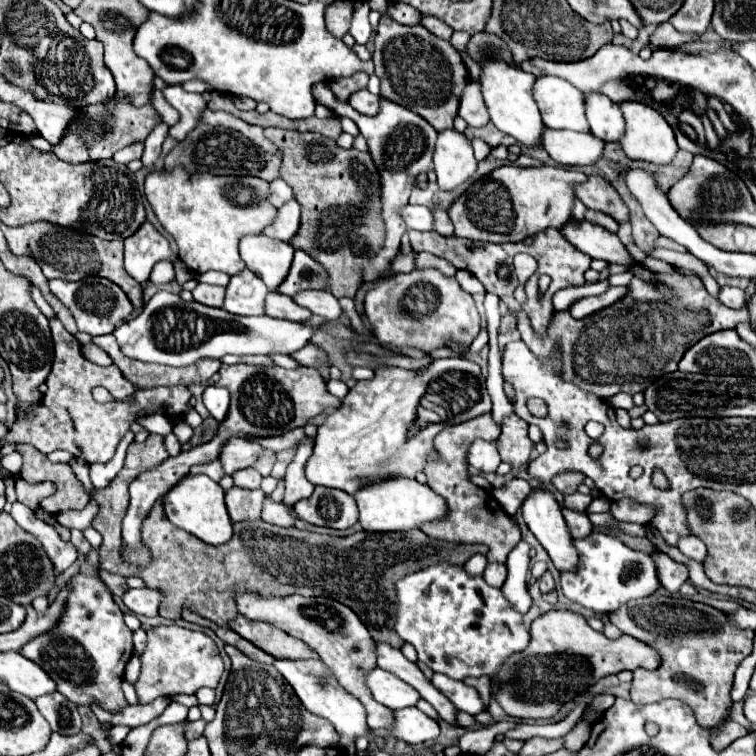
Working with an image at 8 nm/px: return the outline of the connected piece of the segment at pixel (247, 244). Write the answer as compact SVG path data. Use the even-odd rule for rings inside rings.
M265 234L245 236L239 242L239 254L247 268L255 272L271 292L281 286L281 280L289 274L293 262L293 246L273 240Z

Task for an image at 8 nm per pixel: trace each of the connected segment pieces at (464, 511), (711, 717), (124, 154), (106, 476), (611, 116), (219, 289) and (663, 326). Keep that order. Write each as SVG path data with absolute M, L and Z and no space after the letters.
M491 414L467 420L457 426L443 428L435 436L435 448L439 452L439 460L427 464L425 476L429 480L431 490L441 494L447 500L449 506L449 516L441 522L433 524L421 524L419 528L433 540L445 540L445 542L455 542L455 544L485 544L489 546L487 560L489 562L505 562L509 550L519 542L521 532L519 528L509 520L507 512L501 508L501 504L485 490L477 488L475 484L469 482L467 474L467 450L469 446L477 440L497 440L499 438L499 426L491 420Z
M653 594L641 600L631 600L627 604L623 604L619 610L609 614L611 624L615 624L623 634L629 634L645 644L649 644L651 648L655 648L661 656L661 666L655 672L637 668L633 672L633 684L631 684L631 700L635 704L653 704L665 698L677 698L681 702L685 702L693 712L695 718L701 726L709 728L709 726L717 726L725 712L731 708L731 684L733 684L733 674L737 670L737 666L741 664L743 658L747 658L753 652L753 630L741 630L737 626L731 624L729 614L701 604L701 602L693 602L693 600L683 600L683 598L671 598L671 596L663 596L663 594Z
M141 142L141 144L133 144L133 146L127 146L127 148L119 150L119 152L115 152L113 160L121 162L121 164L127 164L127 162L131 162L131 160L137 160L137 158L141 156L141 152L143 152L143 142Z
M127 432L125 438L119 442L117 452L115 452L115 456L113 456L111 462L107 462L107 464L93 464L91 466L91 482L93 482L95 488L105 488L115 478L115 474L121 470L121 460L125 458L127 446L131 442L133 442L133 434Z
M585 94L587 120L591 132L605 142L619 142L625 134L625 118L621 116L619 104L609 100L605 94Z
M197 284L197 288L191 292L193 298L205 306L215 306L221 308L223 306L223 298L225 298L225 286L211 286L211 284Z
M657 274L657 278L675 290L675 298L667 298L659 290L655 290L651 284L633 278L633 282L629 284L629 294L623 300L619 300L617 304L613 304L593 316L575 320L573 316L569 316L569 311L557 312L553 318L553 324L549 326L549 332L545 336L537 336L531 330L531 324L529 324L529 318L525 316L525 312L519 312L516 320L517 330L521 332L521 340L525 340L529 350L541 360L549 358L557 346L561 350L561 378L571 380L571 384L579 384L581 390L593 392L599 398L609 398L619 392L627 392L627 394L643 392L647 386L653 384L655 376L675 372L677 362L681 360L685 350L689 346L693 346L695 342L699 342L703 336L709 336L719 330L731 330L739 322L749 322L747 306L743 306L741 310L723 306L719 300L715 300L705 290L701 278L697 278L697 276Z

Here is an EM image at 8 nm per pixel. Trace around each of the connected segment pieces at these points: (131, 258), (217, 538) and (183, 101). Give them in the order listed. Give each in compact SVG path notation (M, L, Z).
M149 222L129 238L125 238L125 270L139 282L147 282L151 268L159 260L175 262L175 254L169 248L169 240Z
M189 474L165 494L165 498L163 498L165 514L175 526L187 530L189 534L197 536L199 540L203 540L207 544L219 546L233 538L233 522L229 520L229 512L225 508L223 496L225 496L225 490L209 476L205 476L205 474L191 476Z
M167 86L163 90L163 94L165 94L167 102L181 116L179 122L169 128L169 136L173 136L175 140L185 140L187 132L191 132L199 124L201 112L207 108L207 102L203 100L201 94L189 94L181 86Z

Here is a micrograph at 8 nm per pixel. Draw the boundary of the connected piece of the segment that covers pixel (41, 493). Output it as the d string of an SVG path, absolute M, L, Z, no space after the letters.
M17 480L17 500L33 510L41 504L45 496L51 494L53 494L53 484L25 484L25 480Z

